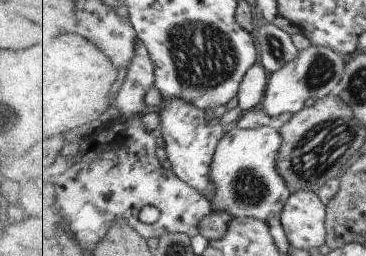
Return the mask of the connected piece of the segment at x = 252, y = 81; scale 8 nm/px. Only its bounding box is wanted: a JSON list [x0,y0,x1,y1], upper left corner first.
[234,61,270,114]

